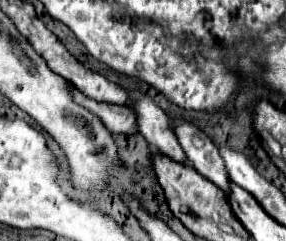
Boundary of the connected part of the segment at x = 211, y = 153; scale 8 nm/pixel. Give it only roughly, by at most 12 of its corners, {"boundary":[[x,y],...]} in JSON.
{"boundary":[[173,123],[191,165],[227,193],[231,179],[213,141],[193,123]]}

